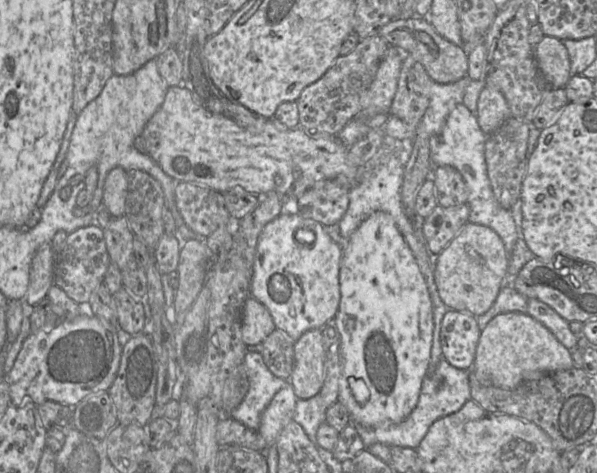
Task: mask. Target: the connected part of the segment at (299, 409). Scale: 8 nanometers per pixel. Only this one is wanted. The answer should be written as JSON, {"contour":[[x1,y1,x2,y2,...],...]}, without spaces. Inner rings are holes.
{"contour":[[320,393,307,399,298,398,295,404,293,421,304,429,308,438,316,445,316,433,319,426,325,423,327,408]]}

